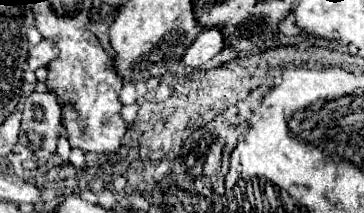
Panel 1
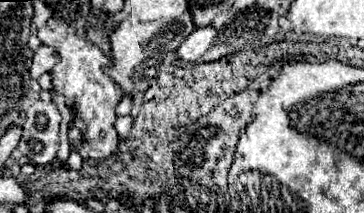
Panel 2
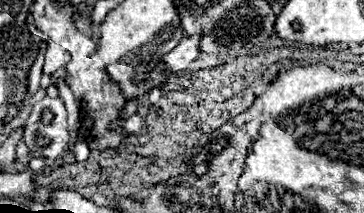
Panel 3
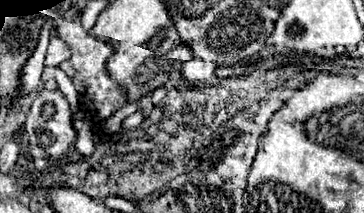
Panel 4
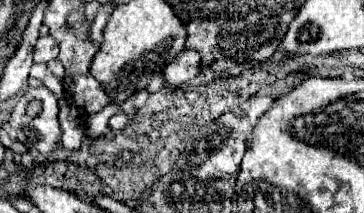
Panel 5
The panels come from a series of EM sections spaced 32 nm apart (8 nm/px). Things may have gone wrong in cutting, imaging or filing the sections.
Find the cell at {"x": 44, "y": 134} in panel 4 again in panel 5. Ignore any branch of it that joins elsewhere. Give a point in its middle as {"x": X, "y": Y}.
{"x": 35, "y": 118}

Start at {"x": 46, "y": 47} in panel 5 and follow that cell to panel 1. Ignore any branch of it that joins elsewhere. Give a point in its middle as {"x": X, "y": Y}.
{"x": 41, "y": 55}

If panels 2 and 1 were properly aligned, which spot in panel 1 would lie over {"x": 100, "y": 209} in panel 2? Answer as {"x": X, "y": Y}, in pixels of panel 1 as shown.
{"x": 97, "y": 201}

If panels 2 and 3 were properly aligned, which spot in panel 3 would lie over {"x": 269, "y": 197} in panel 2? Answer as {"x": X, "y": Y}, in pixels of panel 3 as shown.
{"x": 280, "y": 207}

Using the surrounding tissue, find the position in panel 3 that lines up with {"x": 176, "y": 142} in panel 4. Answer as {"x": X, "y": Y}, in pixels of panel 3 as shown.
{"x": 169, "y": 148}

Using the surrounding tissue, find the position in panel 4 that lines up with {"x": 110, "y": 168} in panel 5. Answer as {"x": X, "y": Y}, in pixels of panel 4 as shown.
{"x": 123, "y": 169}

